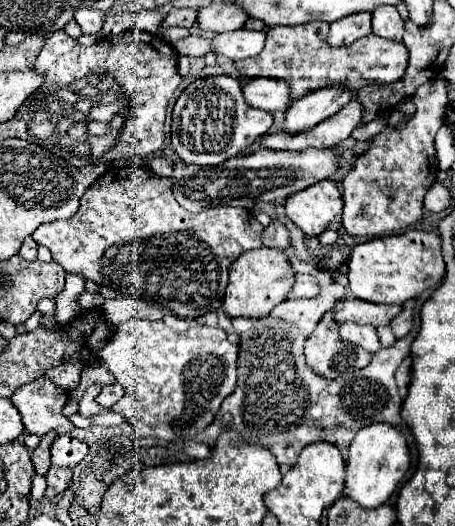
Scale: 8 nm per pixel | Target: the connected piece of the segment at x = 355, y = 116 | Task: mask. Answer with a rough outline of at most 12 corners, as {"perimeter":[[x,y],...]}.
{"perimeter":[[363,104],[345,108],[309,132],[271,132],[265,148],[333,148],[357,128]]}

